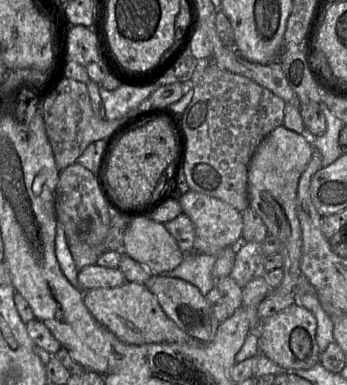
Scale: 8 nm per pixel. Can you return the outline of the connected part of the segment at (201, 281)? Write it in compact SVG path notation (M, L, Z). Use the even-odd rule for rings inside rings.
M192 251L184 255L181 264L164 276L181 278L196 286L203 296L206 296L215 286L213 268L217 257Z

